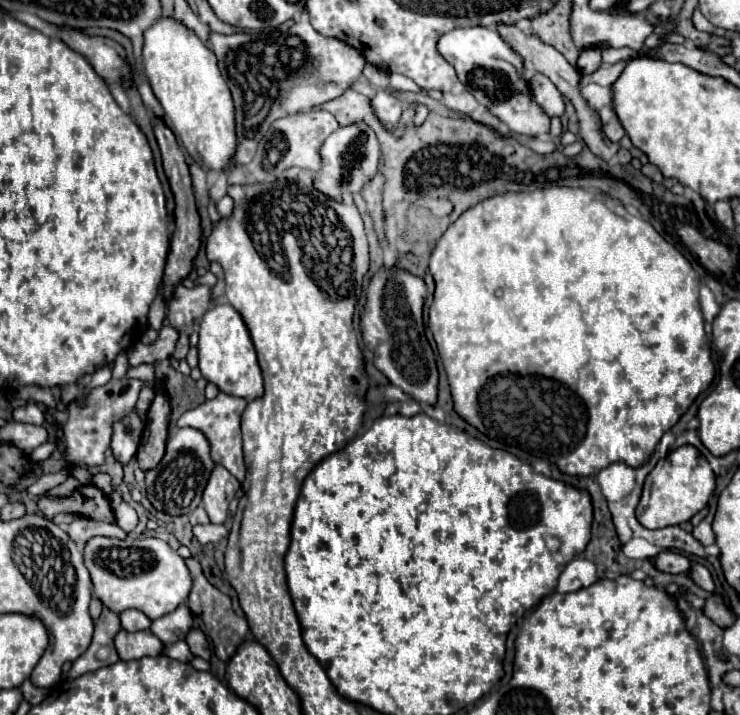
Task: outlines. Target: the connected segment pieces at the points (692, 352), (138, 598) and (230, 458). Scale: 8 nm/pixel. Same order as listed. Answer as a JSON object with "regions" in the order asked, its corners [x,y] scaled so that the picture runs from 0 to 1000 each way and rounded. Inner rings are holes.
{"regions":[[[[727,263],[716,271],[684,269],[651,280],[649,285],[632,291],[589,338],[581,355],[581,383],[586,386],[589,406],[581,428],[581,462],[589,476],[592,495],[597,501],[600,517],[605,523],[605,534],[611,543],[614,573],[641,599],[646,599],[654,610],[678,621],[678,627],[695,632],[705,629],[711,635],[719,632],[724,641],[735,641],[757,655],[757,660],[770,666],[803,666],[814,655],[841,646],[854,655],[868,652],[895,607],[903,604],[919,582],[930,573],[930,568],[941,559],[941,554],[962,537],[968,515],[959,501],[959,487],[954,481],[951,445],[943,425],[943,383],[932,372],[932,366],[903,341],[873,308],[849,299],[841,285],[824,285],[811,274],[789,263]],[[684,523],[697,523],[705,529],[735,529],[735,531],[668,531]],[[659,537],[668,537],[670,545],[654,545]],[[700,543],[703,548],[692,551],[689,545]],[[678,559],[681,573],[668,573],[665,562]]],[[[130,750],[114,764],[114,783],[127,814],[127,831],[157,859],[186,850],[203,867],[211,867],[249,845],[259,822],[259,806],[251,786],[214,752],[159,755]]],[[[295,551],[289,559],[278,559],[276,565],[254,573],[246,579],[246,585],[241,587],[243,599],[265,599],[270,601],[286,627],[286,643],[303,649],[324,674],[330,674],[330,663],[332,663],[332,652],[330,652],[330,641],[327,641],[327,604],[324,604],[324,590],[327,590],[327,576],[332,571],[332,559],[330,557],[316,557],[308,551]]]]}

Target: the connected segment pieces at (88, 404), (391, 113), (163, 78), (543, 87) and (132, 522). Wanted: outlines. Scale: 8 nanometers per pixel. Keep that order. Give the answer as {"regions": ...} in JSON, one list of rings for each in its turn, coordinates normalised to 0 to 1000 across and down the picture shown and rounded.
{"regions":[[[[162,492],[162,498],[154,503],[151,531],[141,540],[119,545],[114,554],[100,557],[92,565],[92,587],[86,596],[86,618],[89,618],[89,641],[95,646],[103,646],[103,649],[111,649],[119,655],[141,649],[141,632],[149,624],[154,590],[162,590],[168,582],[173,582],[181,573],[186,551],[195,540],[192,531],[170,529],[170,520],[173,520],[173,501],[170,501],[170,492]]],[[[514,126],[514,129],[508,129],[505,137],[500,137],[500,148],[522,182],[535,179],[541,159],[543,159],[543,143],[535,134]]],[[[216,25],[195,45],[195,101],[222,151],[227,176],[246,196],[251,215],[276,238],[303,241],[311,235],[322,210],[316,143],[292,92],[289,73],[241,28]]],[[[724,103],[716,115],[716,129],[724,137],[724,145],[738,157],[738,162],[759,162],[762,159],[762,140],[757,126],[746,117],[743,109],[735,103]]],[[[165,702],[159,710],[154,710],[154,722],[157,722],[157,733],[170,744],[178,744],[186,733],[186,722],[184,722],[181,710],[170,702]]]]}

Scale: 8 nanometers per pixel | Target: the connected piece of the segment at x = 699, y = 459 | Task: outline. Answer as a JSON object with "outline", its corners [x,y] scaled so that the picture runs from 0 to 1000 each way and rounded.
{"outline":[[[919,624],[908,629],[900,641],[889,643],[884,657],[873,666],[868,694],[859,710],[859,724],[873,738],[900,738],[930,730],[957,705],[965,680],[968,669],[954,641],[938,624]]]}

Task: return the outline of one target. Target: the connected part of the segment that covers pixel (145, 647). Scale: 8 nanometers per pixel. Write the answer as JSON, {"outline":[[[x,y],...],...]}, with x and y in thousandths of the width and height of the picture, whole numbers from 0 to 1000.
{"outline":[[[162,881],[154,892],[162,923],[186,923],[192,917],[216,917],[222,912],[219,895],[205,884],[168,884]]]}

